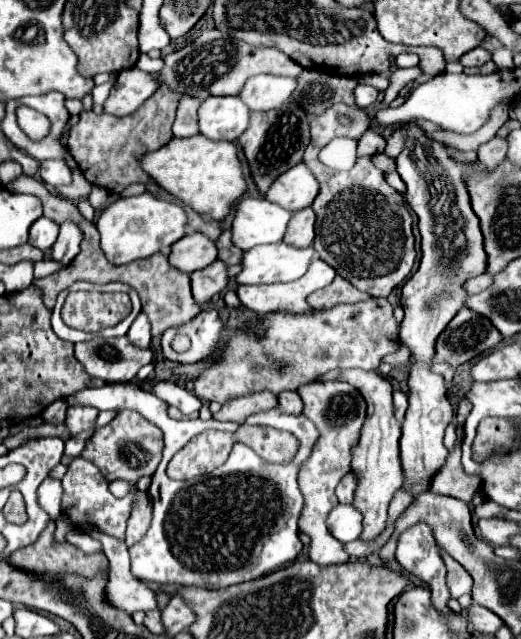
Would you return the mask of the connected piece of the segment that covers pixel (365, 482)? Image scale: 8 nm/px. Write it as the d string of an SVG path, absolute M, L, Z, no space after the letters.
M348 368L348 370L340 370L338 380L356 386L358 392L364 396L366 404L368 404L360 440L352 448L352 472L358 478L352 506L362 514L360 540L372 542L386 528L388 504L390 504L392 496L402 486L402 466L400 466L400 450L398 450L398 442L400 442L400 436L402 436L400 422L394 418L392 384L380 372L362 370L362 368Z

